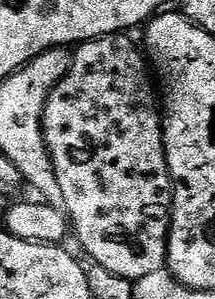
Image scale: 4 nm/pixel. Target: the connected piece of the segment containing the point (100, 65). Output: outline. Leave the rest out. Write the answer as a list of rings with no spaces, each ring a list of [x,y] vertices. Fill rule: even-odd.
[[[116,34],[103,36],[100,40],[88,40],[74,49],[71,65],[65,74],[57,82],[55,89],[49,94],[49,98],[43,107],[43,137],[45,146],[51,155],[53,170],[57,174],[57,182],[61,185],[61,194],[65,198],[63,208],[68,217],[73,236],[79,239],[79,244],[91,255],[94,263],[105,266],[105,270],[113,270],[113,274],[121,274],[121,278],[132,282],[145,278],[145,274],[164,271],[167,262],[167,233],[171,230],[171,197],[173,185],[171,175],[167,169],[167,155],[163,145],[163,122],[161,108],[157,103],[157,92],[151,89],[153,76],[149,71],[148,61],[141,51],[140,45],[130,40],[130,35]]]

